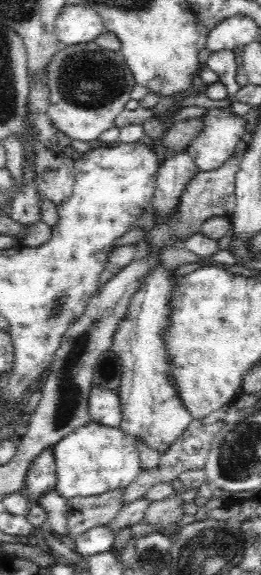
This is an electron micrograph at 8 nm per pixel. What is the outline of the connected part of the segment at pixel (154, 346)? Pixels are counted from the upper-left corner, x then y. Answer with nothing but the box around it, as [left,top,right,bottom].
[111,263,192,453]

